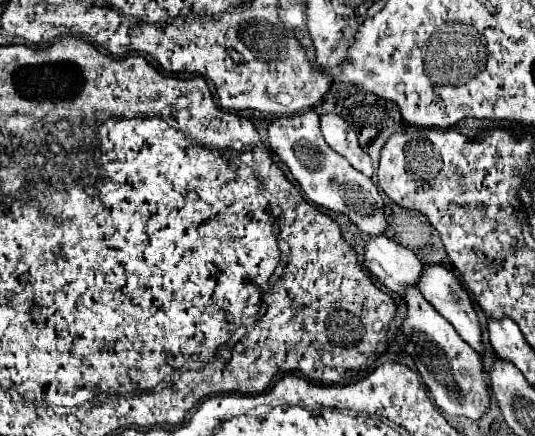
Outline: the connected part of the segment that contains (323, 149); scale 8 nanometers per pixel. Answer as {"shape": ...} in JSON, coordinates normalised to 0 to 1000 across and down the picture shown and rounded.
{"shape":[[[585,252],[551,266],[510,271],[499,294],[499,326],[503,339],[536,376],[548,408],[559,417],[563,436],[581,463],[652,495],[652,505],[690,541],[720,537],[723,509],[716,495],[716,454],[705,427],[686,404],[660,390],[637,353],[626,353],[611,326],[604,326],[596,266]]]}

